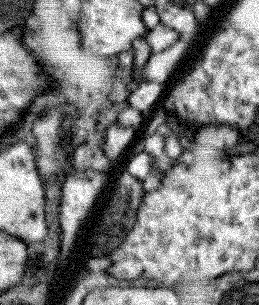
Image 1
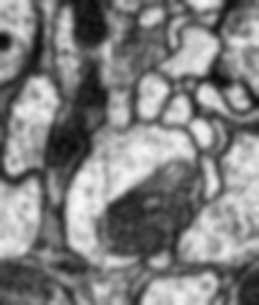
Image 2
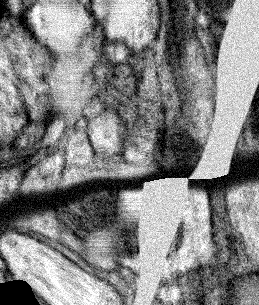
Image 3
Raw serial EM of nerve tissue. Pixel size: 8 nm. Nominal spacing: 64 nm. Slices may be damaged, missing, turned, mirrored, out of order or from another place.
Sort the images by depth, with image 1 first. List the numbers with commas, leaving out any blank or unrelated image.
1, 3, 2

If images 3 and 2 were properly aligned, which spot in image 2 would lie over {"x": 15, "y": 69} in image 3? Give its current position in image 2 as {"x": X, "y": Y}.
{"x": 247, "y": 42}

